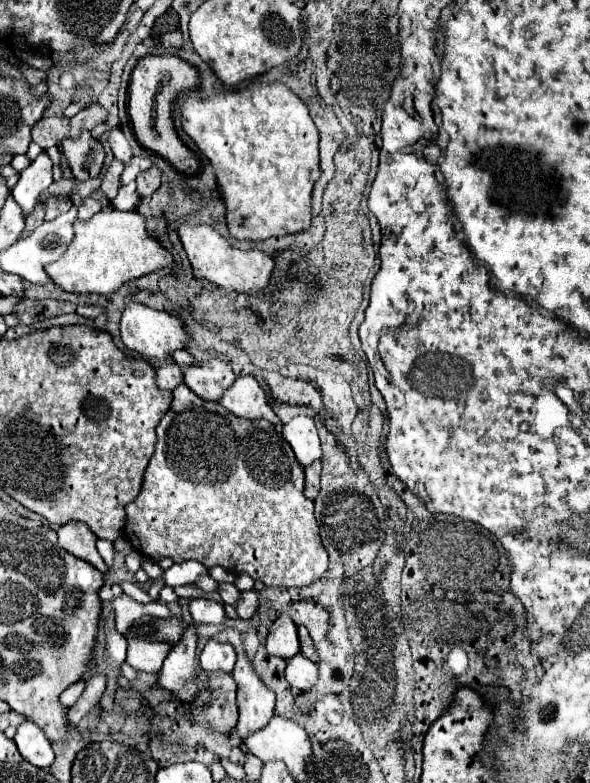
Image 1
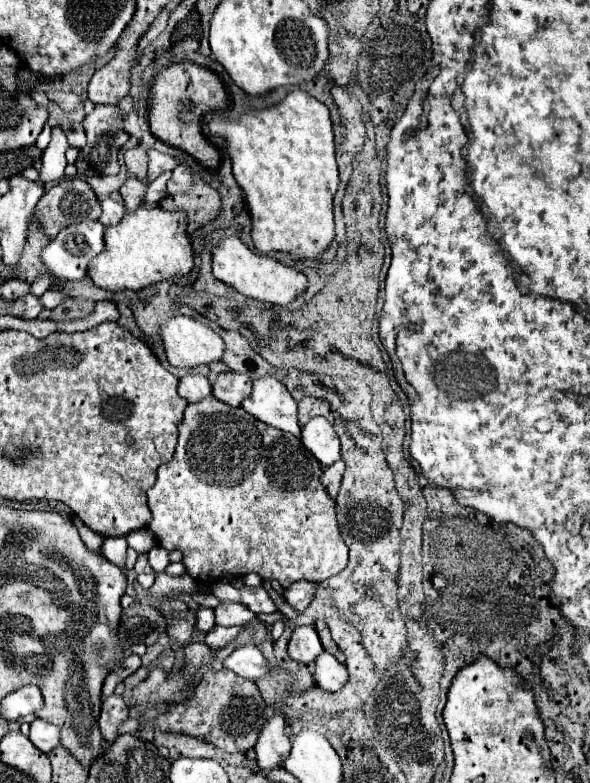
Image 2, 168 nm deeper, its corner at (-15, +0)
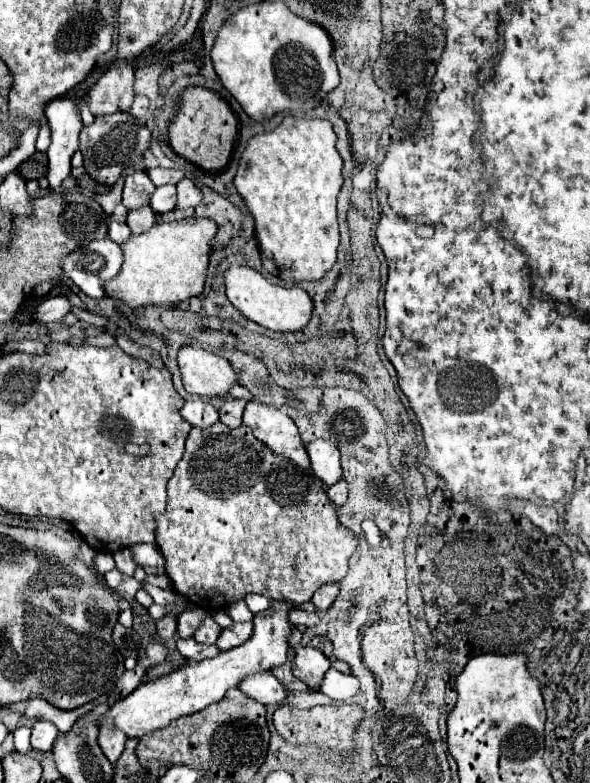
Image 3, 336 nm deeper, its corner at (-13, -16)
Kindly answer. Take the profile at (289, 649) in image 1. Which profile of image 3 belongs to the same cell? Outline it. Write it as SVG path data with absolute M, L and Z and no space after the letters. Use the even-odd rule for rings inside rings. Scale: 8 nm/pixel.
M302 646L296 650L294 662L292 662L292 674L304 684L308 684L310 688L318 688L328 668L330 668L330 660L318 648Z

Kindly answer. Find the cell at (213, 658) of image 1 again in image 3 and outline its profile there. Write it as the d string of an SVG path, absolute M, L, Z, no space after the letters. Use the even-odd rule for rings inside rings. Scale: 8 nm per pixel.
M258 672L258 674L246 676L238 684L238 690L246 694L248 698L254 698L260 704L284 704L286 702L286 690L272 676L272 672Z

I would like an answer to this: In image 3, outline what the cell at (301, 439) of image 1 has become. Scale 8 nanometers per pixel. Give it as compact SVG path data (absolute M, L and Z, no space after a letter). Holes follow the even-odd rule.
M314 440L306 444L306 452L310 456L312 472L316 478L320 478L326 486L336 484L342 478L342 468L340 468L340 454L334 442L328 440Z

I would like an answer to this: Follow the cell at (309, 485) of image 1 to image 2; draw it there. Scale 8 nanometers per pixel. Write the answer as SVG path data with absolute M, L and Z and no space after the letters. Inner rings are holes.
M338 460L336 464L324 468L324 474L322 474L322 484L326 486L328 494L332 498L338 496L338 490L340 490L340 480L342 480L342 474L344 474L344 462Z

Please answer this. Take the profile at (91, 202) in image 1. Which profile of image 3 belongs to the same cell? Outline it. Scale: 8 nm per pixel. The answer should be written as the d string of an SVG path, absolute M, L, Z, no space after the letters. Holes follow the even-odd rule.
M110 220L108 222L108 238L112 240L112 242L116 242L116 244L122 244L122 242L126 242L126 238L130 238L130 228L126 226L126 224L122 224L122 222L114 222L114 220Z

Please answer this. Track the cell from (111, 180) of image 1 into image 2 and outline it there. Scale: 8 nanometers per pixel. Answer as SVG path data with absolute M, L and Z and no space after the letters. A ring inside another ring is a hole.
M128 178L122 188L120 188L120 194L124 198L124 204L126 204L126 210L128 212L136 212L140 206L142 206L142 200L140 196L144 196L144 188L146 188L146 182L138 180L138 178Z

